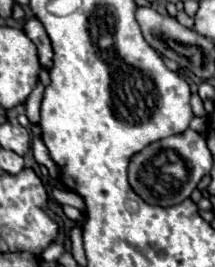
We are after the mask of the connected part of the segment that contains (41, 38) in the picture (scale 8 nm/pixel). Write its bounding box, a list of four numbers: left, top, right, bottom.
[24,17,52,69]

